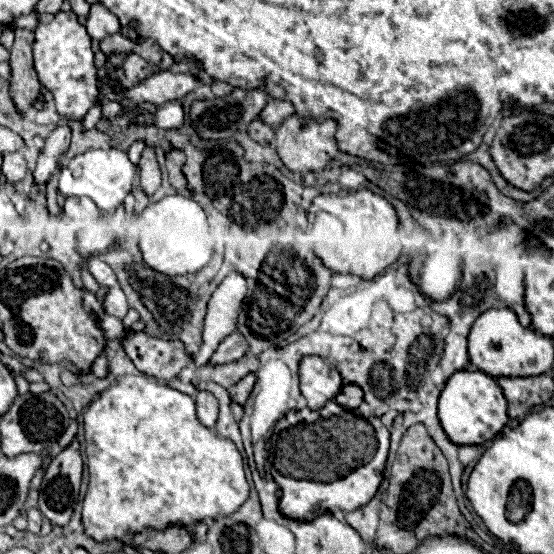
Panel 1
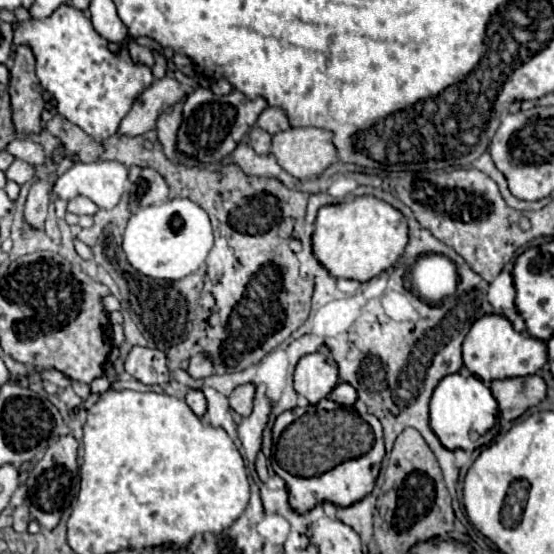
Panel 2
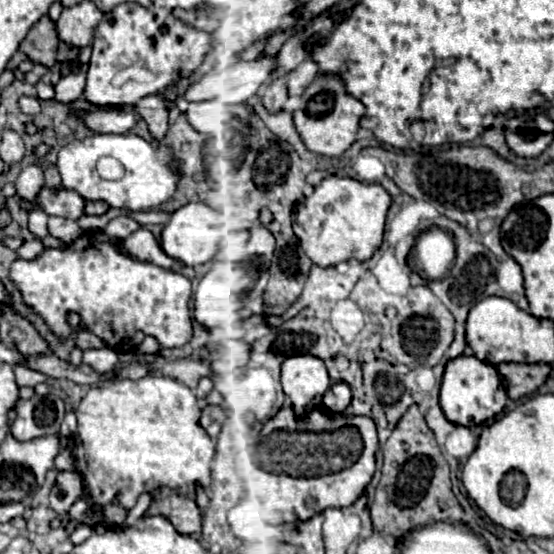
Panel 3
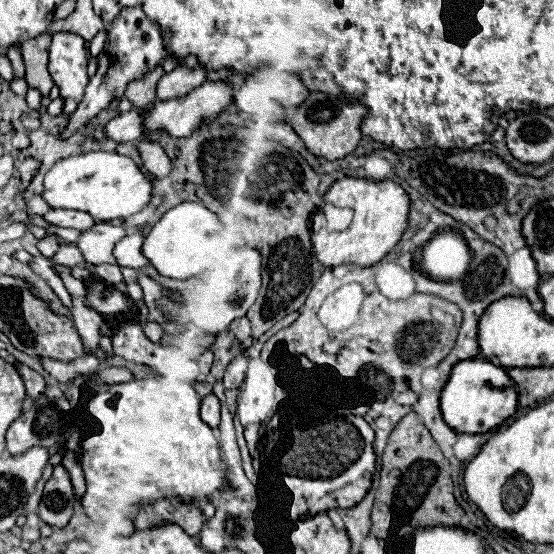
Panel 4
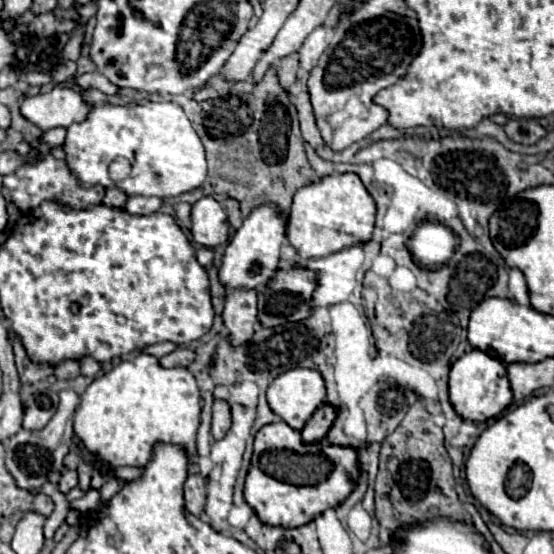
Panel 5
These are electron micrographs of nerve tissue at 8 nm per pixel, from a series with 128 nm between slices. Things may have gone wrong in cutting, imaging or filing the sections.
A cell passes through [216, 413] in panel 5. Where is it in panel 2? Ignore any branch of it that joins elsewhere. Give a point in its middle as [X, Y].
[195, 399]

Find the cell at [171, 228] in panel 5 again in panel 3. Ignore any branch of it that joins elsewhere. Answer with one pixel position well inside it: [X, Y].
[115, 297]

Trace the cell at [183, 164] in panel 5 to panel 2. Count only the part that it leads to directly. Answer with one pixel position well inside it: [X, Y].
[105, 182]

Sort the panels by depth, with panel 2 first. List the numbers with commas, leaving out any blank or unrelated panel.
2, 1, 4, 3, 5

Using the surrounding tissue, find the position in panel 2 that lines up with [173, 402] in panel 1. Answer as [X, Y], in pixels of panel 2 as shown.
[168, 401]

